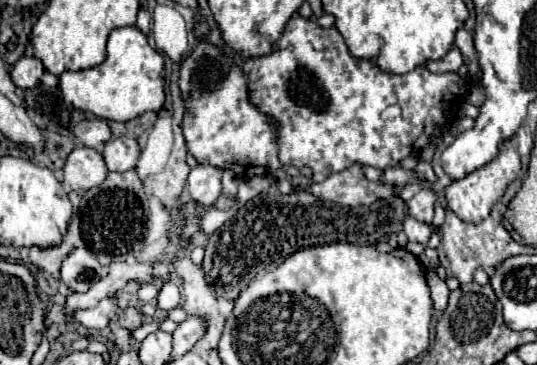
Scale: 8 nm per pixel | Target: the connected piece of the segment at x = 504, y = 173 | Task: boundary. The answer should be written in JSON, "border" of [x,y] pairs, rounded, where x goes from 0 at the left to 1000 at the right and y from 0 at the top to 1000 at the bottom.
{"border":[[[946,378],[931,395],[931,416],[924,438],[901,449],[901,460],[890,460],[886,471],[875,471],[864,482],[864,493],[845,493],[838,510],[831,510],[827,537],[834,553],[834,570],[845,575],[864,608],[898,608],[909,586],[920,553],[927,553],[942,521],[942,510],[965,482],[968,471],[968,427],[961,416],[957,378]]]}

